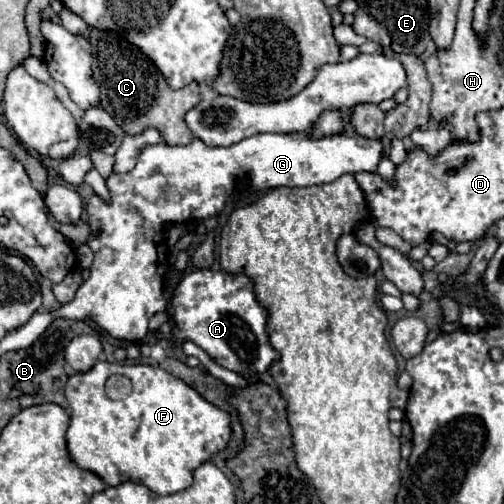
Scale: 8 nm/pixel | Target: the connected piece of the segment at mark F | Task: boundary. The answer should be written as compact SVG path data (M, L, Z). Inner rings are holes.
M79 335L67 346L65 360L75 372L87 374L73 374L67 380L65 396L71 410L71 424L67 430L67 446L71 460L83 468L91 470L107 486L121 486L123 482L139 482L155 494L175 494L185 490L193 482L193 470L199 468L203 462L209 462L217 452L223 452L229 446L233 428L231 428L231 414L221 410L219 406L207 402L197 390L187 386L183 380L175 378L167 370L149 364L119 364L99 360L103 356L101 342L96 335ZM111 374L123 374L131 380L133 390L123 400L111 400L105 394L105 382Z

